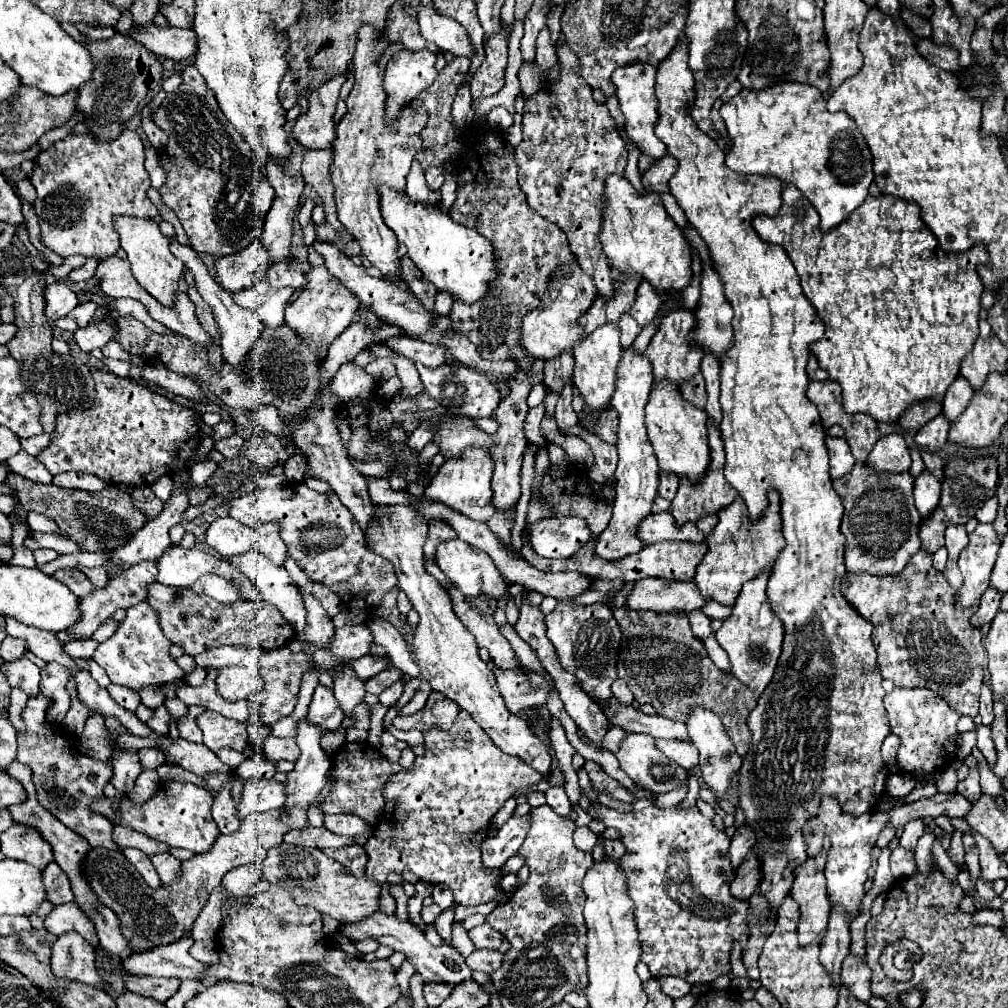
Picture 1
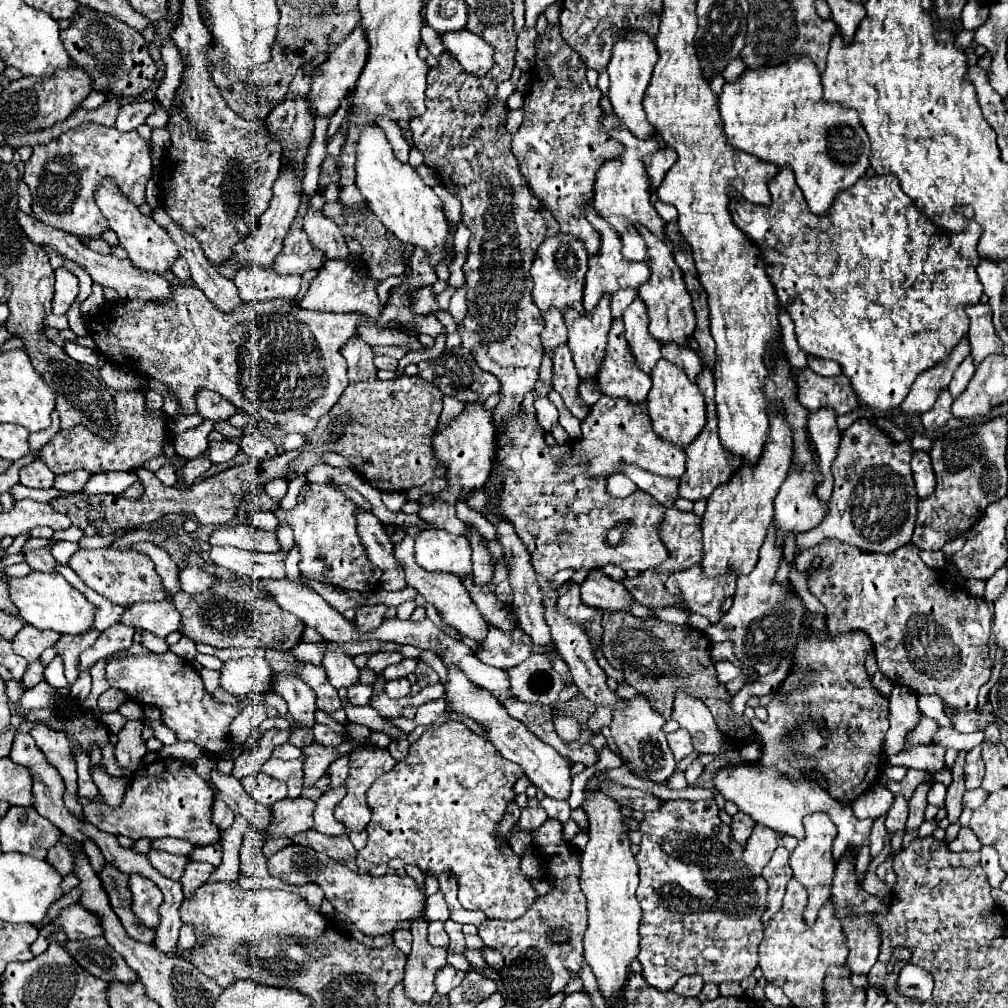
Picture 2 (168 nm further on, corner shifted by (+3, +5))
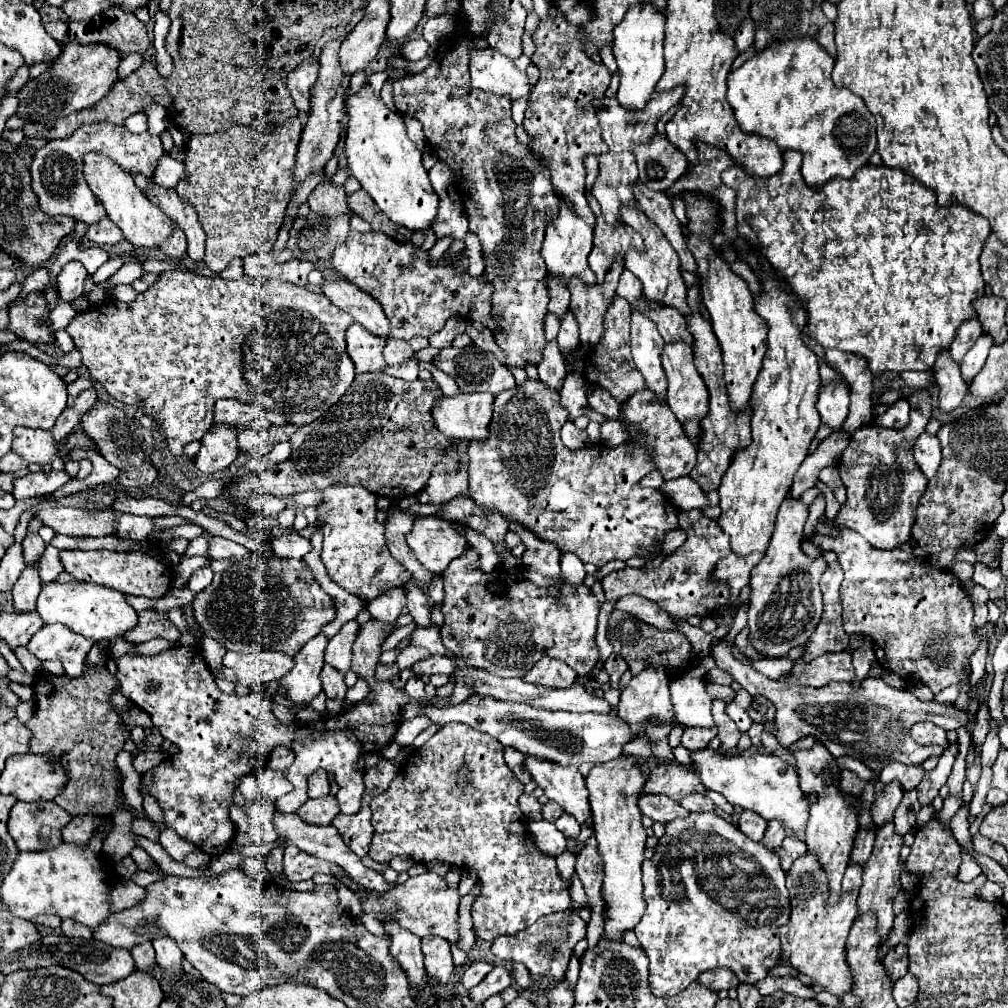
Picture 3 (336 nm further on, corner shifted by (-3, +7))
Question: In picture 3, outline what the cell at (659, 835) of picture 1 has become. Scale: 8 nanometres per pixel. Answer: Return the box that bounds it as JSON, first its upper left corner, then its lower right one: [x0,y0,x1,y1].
[633,812,789,998]

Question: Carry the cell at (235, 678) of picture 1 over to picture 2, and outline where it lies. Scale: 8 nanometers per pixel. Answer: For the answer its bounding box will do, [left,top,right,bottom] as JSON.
[221,656,273,696]

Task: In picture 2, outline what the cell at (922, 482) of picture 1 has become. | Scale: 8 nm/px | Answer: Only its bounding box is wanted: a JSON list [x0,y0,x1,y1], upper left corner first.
[911,450,935,496]

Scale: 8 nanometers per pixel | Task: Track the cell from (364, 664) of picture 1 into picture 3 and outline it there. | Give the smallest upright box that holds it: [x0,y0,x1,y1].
[397,646,427,670]

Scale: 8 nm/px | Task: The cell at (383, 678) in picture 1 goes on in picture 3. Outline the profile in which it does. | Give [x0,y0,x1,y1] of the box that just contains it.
[411,548,599,678]

